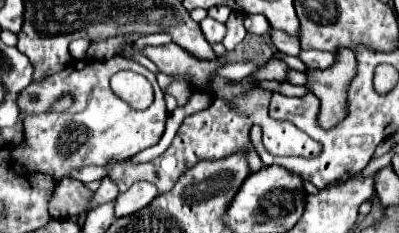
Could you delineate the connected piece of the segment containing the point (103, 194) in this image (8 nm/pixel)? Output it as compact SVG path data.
M104 178L102 184L100 184L100 188L94 192L94 198L92 198L90 208L98 206L98 204L104 204L104 202L108 202L108 200L114 200L116 196L118 196L118 194L116 194L116 184L112 184L110 178Z

